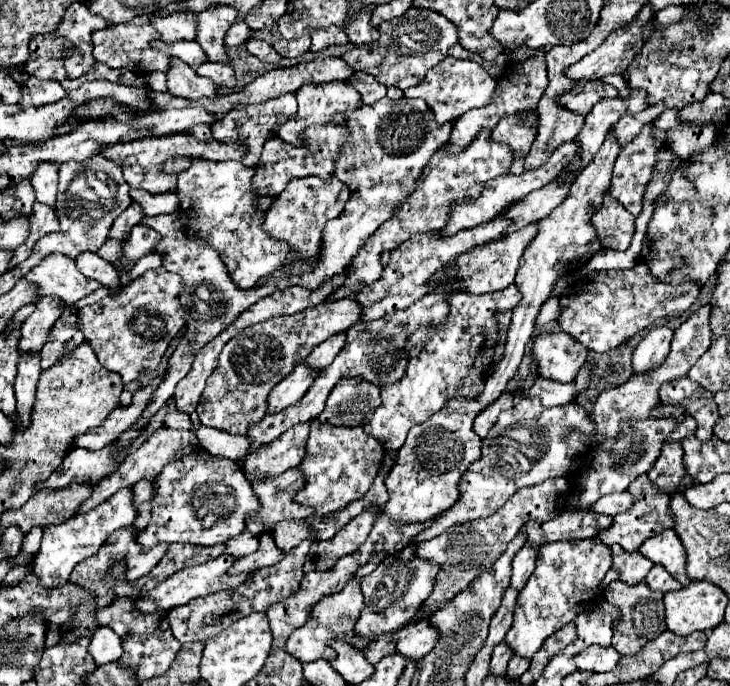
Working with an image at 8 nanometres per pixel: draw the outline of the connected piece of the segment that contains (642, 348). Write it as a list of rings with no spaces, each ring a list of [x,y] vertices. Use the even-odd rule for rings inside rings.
[[[665,325],[663,327],[653,327],[647,333],[647,337],[633,351],[635,373],[649,371],[651,367],[657,367],[657,363],[661,363],[669,355],[673,335],[675,335],[675,331],[665,327]]]

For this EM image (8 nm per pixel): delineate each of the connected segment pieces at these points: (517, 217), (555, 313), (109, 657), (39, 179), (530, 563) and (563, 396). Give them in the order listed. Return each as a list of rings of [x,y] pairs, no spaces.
[[[553,179],[551,183],[543,185],[541,189],[529,193],[525,199],[521,199],[519,203],[515,203],[509,209],[509,219],[513,217],[513,227],[509,227],[509,231],[521,229],[533,221],[539,221],[543,217],[549,215],[549,211],[553,211],[553,207],[561,205],[569,187],[573,181],[559,181]]]
[[[551,295],[549,301],[541,307],[541,311],[539,311],[539,315],[537,315],[537,325],[543,327],[543,325],[549,323],[549,321],[557,321],[559,315],[561,315],[559,301],[557,301],[557,297]]]
[[[97,627],[93,631],[91,643],[89,643],[89,653],[93,655],[97,665],[105,665],[105,663],[113,663],[123,655],[123,647],[121,647],[121,639],[117,633],[113,633],[107,627]]]
[[[41,161],[37,163],[37,169],[33,171],[33,179],[31,179],[37,199],[41,203],[49,203],[51,207],[55,205],[55,195],[57,195],[57,169],[59,163]]]
[[[529,543],[529,545],[523,545],[523,547],[519,549],[519,553],[517,553],[515,559],[513,559],[511,587],[519,589],[519,591],[521,591],[521,587],[525,587],[529,575],[533,573],[537,555],[539,555],[539,547],[535,547],[535,545],[531,545],[531,543]]]
[[[537,379],[531,389],[529,389],[531,397],[539,397],[543,407],[557,407],[557,405],[565,405],[571,403],[575,399],[575,383],[553,383],[547,379]]]

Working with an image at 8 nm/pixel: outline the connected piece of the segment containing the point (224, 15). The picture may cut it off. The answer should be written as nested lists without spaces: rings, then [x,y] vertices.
[[[213,5],[205,11],[193,11],[197,23],[195,41],[203,47],[209,61],[229,61],[225,55],[223,37],[229,25],[237,19],[237,9],[233,5]]]

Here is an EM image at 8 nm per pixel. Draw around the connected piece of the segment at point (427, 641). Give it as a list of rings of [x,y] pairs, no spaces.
[[[421,619],[401,629],[401,635],[397,635],[397,651],[407,659],[421,659],[435,647],[437,639],[441,639],[439,629],[429,619]]]

